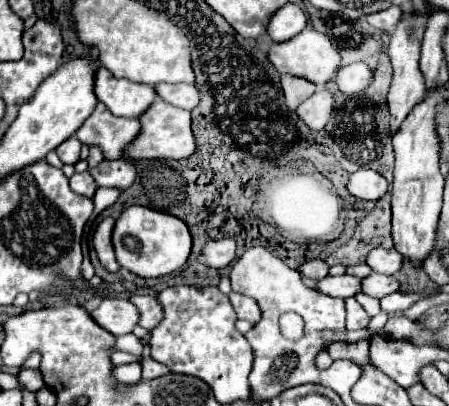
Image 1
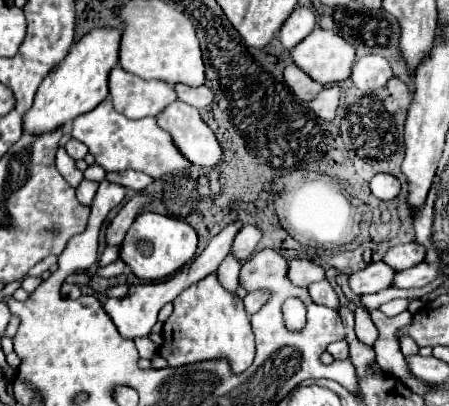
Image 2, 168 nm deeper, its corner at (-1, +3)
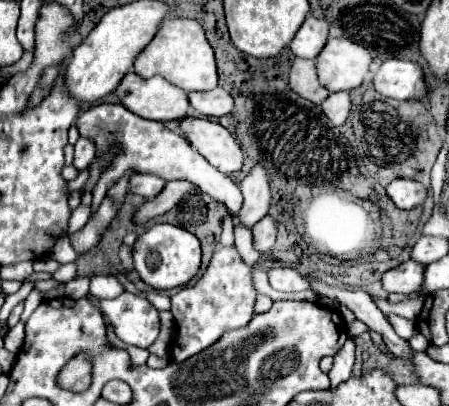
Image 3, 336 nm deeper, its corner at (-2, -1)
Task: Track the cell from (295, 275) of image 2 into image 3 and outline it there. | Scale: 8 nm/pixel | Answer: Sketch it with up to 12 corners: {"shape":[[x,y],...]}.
{"shape":[[296,267],[270,269],[276,291],[310,289],[310,281]]}

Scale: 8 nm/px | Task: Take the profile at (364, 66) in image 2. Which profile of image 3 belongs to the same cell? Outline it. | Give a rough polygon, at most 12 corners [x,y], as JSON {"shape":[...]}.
{"shape":[[384,61],[372,87],[394,99],[426,93],[420,65]]}

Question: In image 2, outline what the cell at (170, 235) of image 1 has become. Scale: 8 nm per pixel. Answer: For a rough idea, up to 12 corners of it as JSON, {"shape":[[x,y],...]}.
{"shape":[[143,213],[121,259],[145,281],[189,263],[197,235],[181,219]]}

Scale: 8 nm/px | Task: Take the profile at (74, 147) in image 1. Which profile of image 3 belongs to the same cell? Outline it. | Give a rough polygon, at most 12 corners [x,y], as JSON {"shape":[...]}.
{"shape":[[88,139],[74,145],[74,167],[86,169],[94,161],[94,145]]}

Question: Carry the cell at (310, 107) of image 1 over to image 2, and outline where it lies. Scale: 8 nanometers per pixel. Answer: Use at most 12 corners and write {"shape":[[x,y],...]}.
{"shape":[[325,87],[311,109],[321,119],[333,121],[341,89]]}

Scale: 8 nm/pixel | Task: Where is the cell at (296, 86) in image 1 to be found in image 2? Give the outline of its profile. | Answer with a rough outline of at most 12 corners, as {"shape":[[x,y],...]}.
{"shape":[[295,63],[285,67],[285,83],[303,101],[323,89]]}

